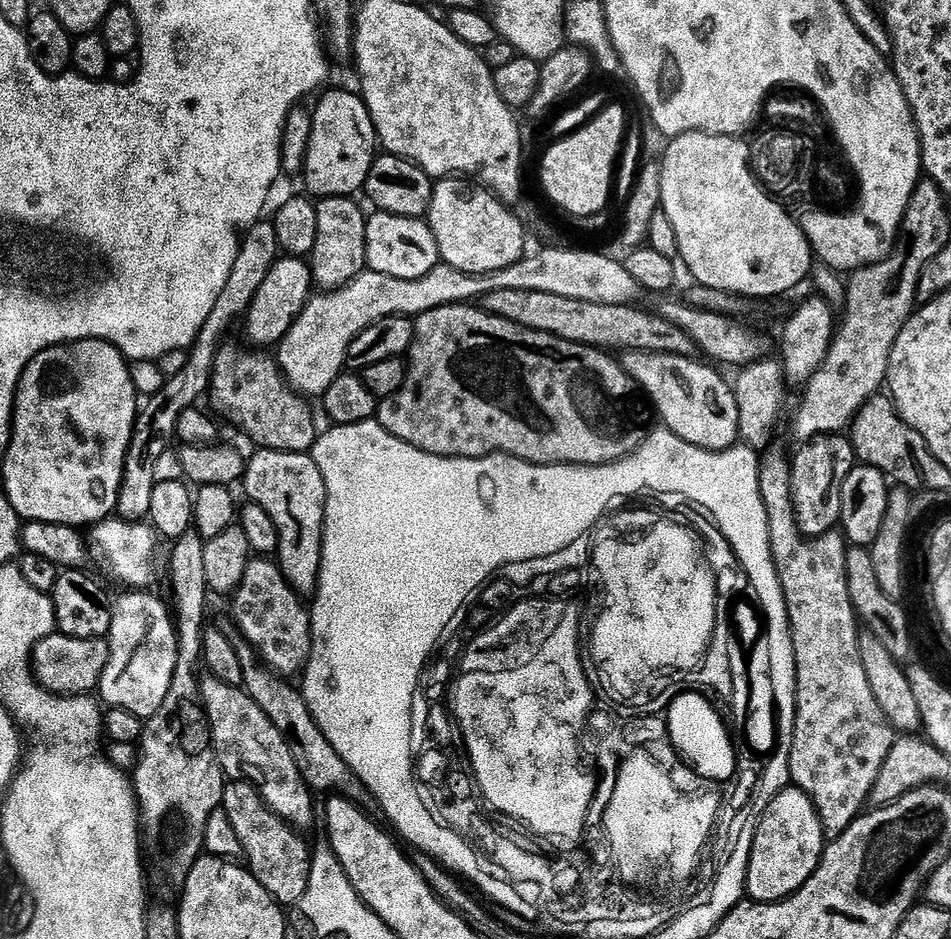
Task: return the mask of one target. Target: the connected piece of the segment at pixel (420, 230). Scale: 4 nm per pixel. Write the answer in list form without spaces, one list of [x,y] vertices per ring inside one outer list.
[[[379,210],[368,216],[366,226],[366,258],[367,267],[378,274],[386,274],[390,278],[422,278],[422,274],[430,274],[436,265],[441,263],[438,242],[430,230],[427,219],[414,216],[396,216]]]

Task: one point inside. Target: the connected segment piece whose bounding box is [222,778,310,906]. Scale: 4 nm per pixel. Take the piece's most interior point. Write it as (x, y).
(277, 858)

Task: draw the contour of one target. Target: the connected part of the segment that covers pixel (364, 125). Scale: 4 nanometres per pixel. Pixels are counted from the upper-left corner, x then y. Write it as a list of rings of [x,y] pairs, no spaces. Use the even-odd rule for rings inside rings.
[[[340,88],[327,92],[319,97],[316,108],[311,109],[310,146],[306,150],[302,181],[316,198],[355,197],[356,191],[359,193],[365,187],[371,166],[378,157],[376,127],[363,95],[343,92]]]

